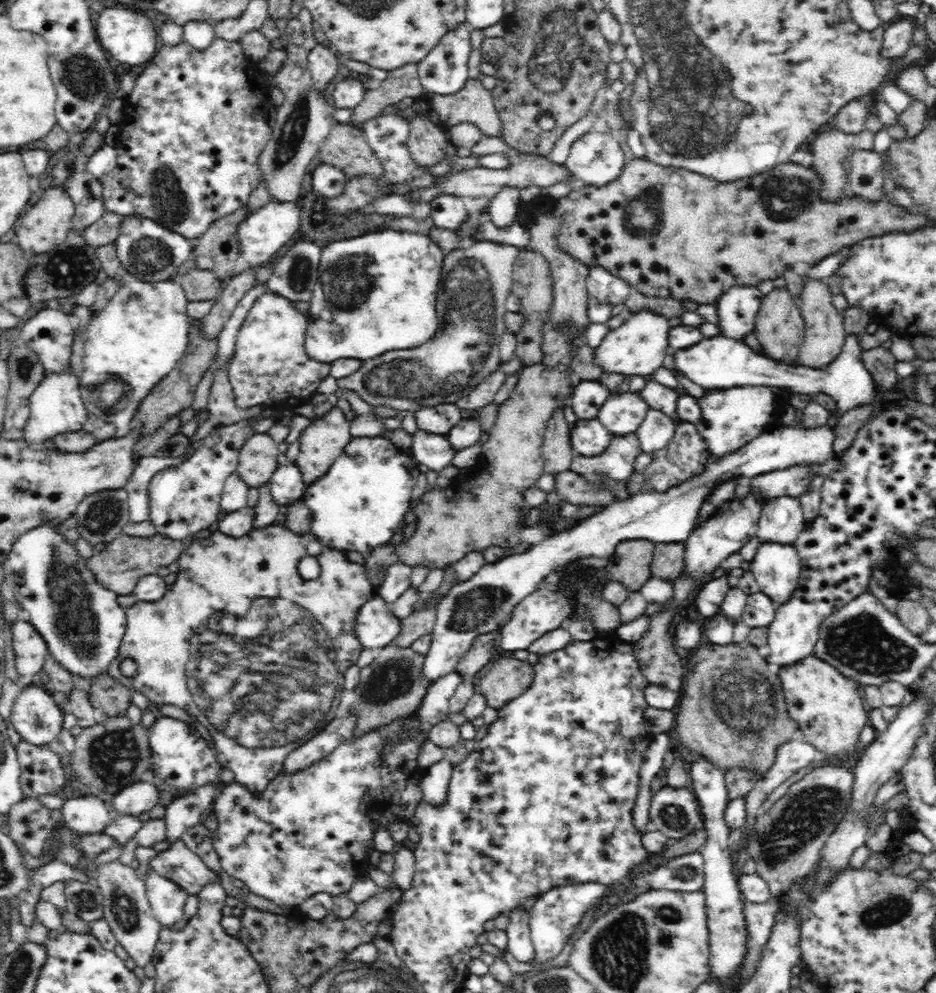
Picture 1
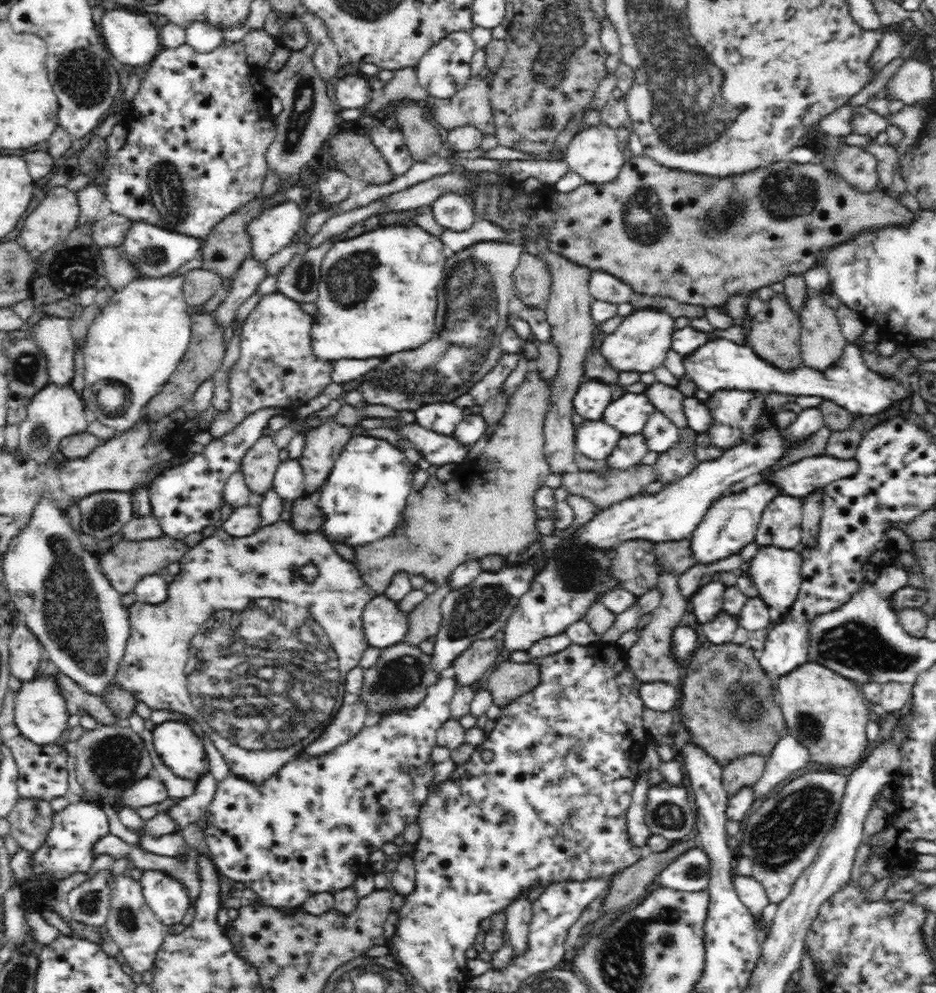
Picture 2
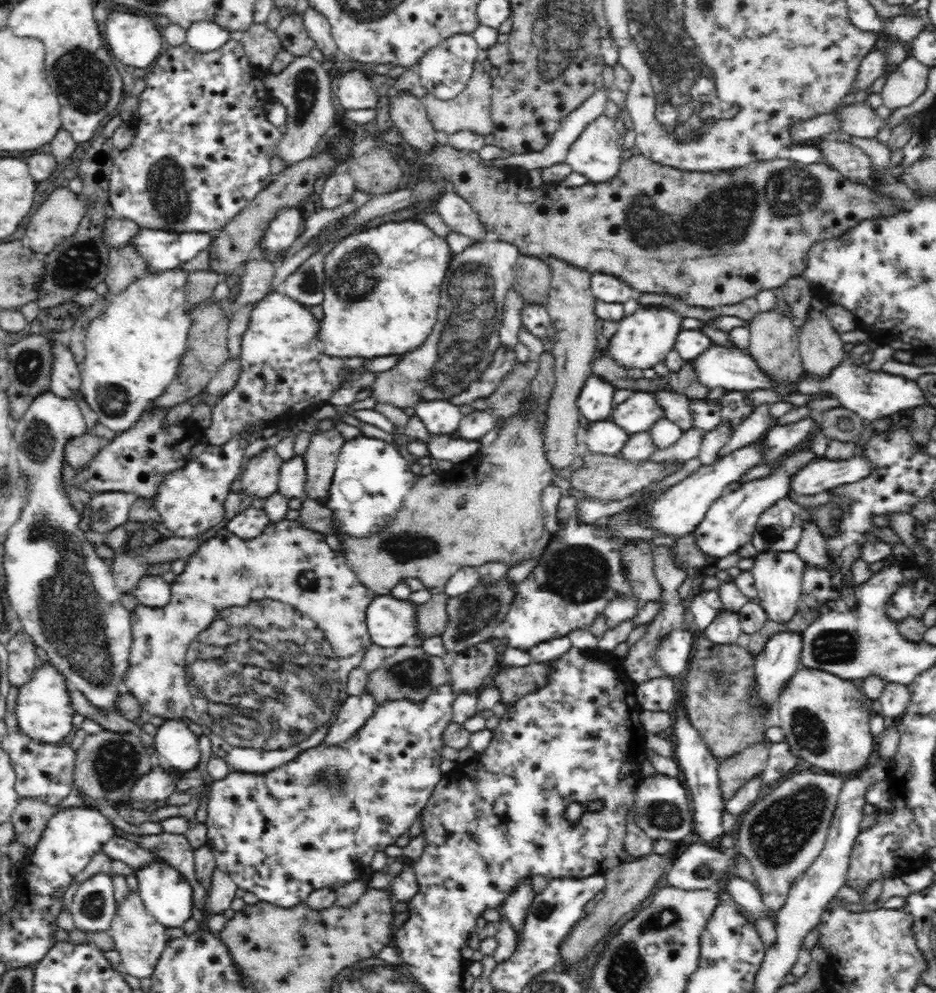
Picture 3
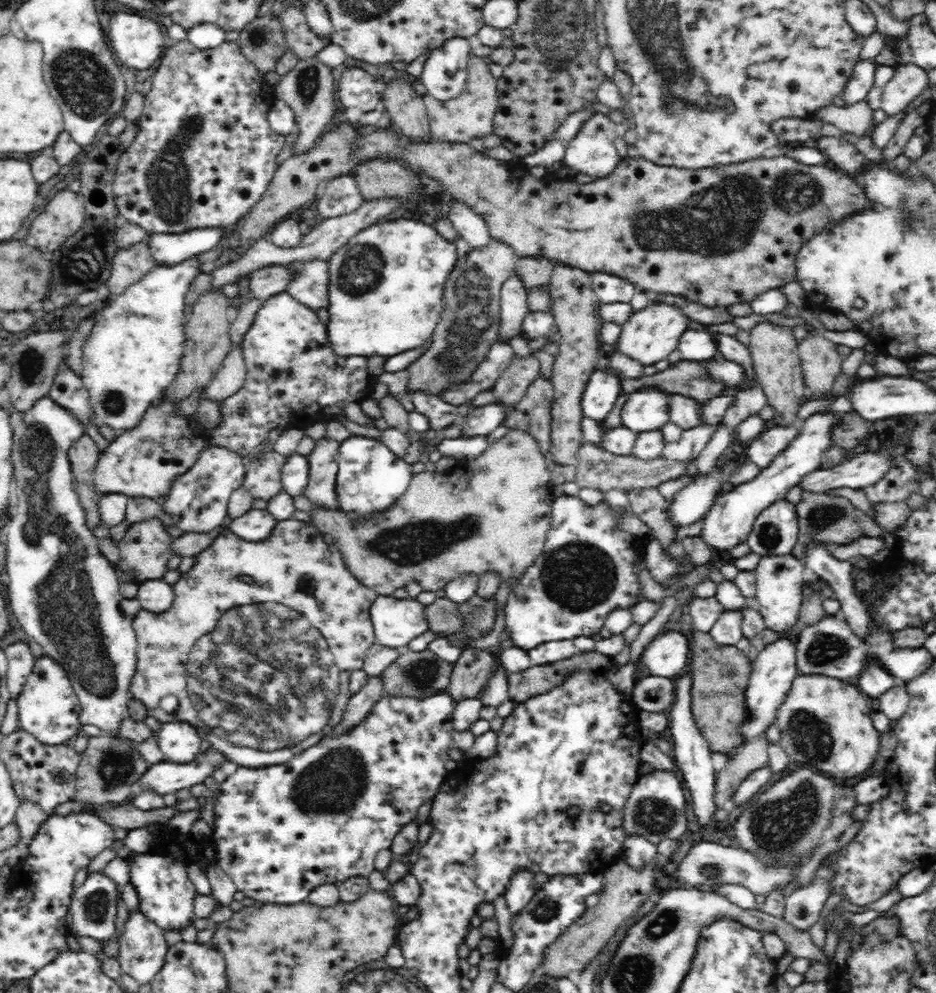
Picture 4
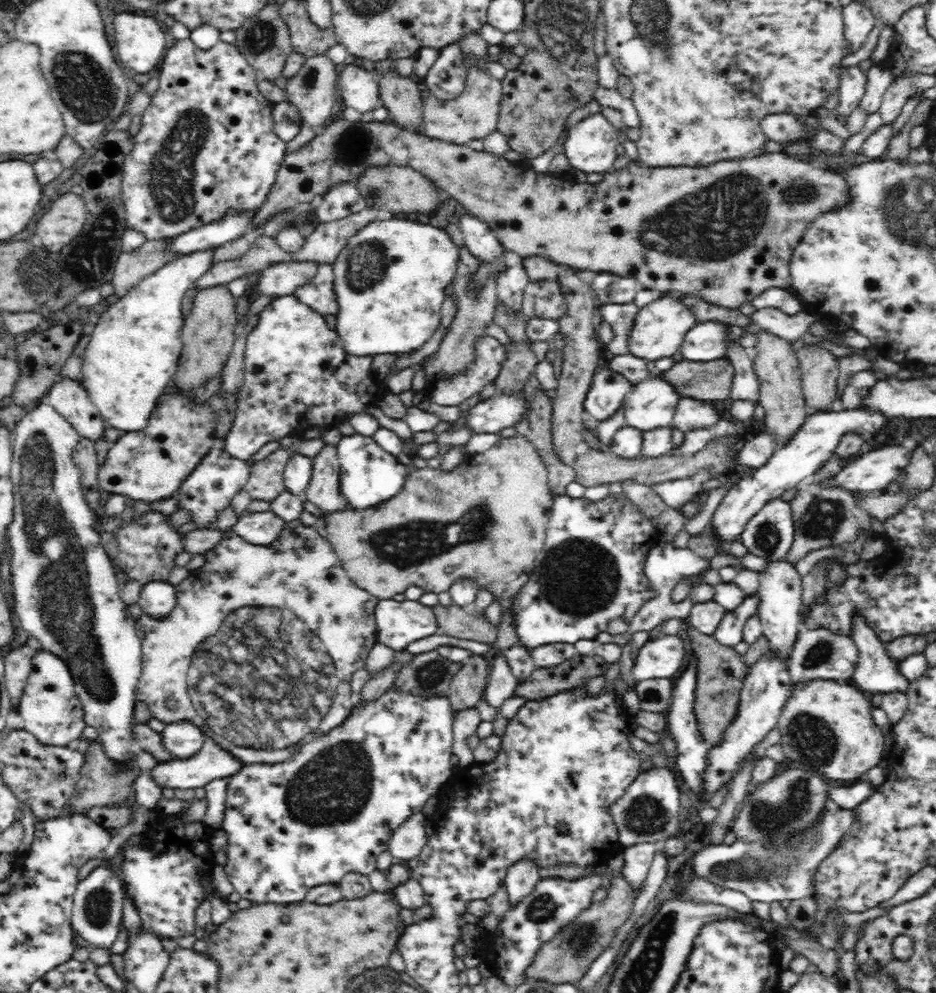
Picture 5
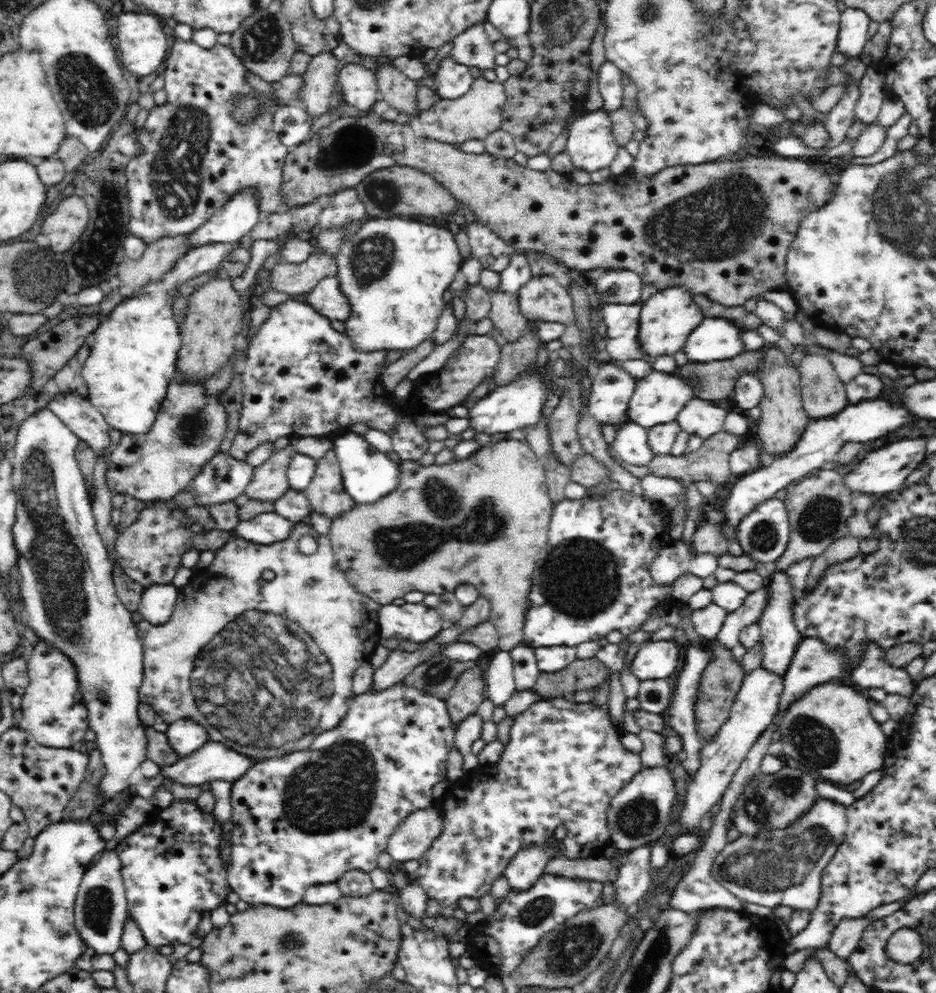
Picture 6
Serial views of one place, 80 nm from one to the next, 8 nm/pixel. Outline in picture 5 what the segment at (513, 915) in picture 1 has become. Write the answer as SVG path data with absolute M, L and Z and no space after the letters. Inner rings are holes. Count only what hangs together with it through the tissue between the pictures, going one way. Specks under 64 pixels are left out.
M528 860L516 862L508 872L504 880L504 888L508 893L508 901L512 907L518 905L524 897L531 896L536 889L536 884L542 878L537 866Z

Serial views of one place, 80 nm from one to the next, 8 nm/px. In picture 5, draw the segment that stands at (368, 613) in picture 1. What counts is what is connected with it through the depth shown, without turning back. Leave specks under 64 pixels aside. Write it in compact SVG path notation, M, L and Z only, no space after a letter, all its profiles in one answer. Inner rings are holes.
M379 599L373 618L377 642L397 651L405 650L410 642L438 633L431 607L419 600Z

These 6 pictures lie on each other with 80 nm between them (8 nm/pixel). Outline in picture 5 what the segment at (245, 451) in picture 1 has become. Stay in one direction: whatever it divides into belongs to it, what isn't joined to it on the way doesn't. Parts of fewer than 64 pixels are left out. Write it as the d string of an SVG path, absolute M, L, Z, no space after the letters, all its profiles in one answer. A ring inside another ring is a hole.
M282 449L272 452L264 460L251 462L248 482L243 490L254 500L271 501L285 492L283 470L292 454Z

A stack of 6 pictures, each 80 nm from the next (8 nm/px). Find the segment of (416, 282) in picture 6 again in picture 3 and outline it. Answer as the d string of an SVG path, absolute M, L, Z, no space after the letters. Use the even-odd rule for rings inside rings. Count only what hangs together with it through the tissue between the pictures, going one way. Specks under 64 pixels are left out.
M390 222L340 238L324 259L325 281L321 284L324 316L317 326L321 354L329 358L365 360L399 355L422 346L437 321L441 286L451 258L445 239L436 236L420 222Z

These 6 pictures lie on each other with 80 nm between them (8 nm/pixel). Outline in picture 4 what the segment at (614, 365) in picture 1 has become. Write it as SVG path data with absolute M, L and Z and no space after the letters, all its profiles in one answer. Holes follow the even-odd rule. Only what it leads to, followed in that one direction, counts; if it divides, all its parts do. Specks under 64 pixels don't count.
M652 302L644 309L632 312L628 320L621 324L620 336L610 351L627 356L642 366L652 366L660 360L667 359L672 350L676 350L678 340L682 332L688 328L689 322L689 318L684 316L679 308L662 302Z

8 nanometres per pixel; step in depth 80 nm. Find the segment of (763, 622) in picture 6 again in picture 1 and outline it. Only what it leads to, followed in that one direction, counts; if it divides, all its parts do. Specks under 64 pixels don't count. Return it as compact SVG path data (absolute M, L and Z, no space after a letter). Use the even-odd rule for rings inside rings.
M761 542L750 565L751 572L760 585L760 591L766 593L774 603L787 601L797 589L801 561L794 544Z

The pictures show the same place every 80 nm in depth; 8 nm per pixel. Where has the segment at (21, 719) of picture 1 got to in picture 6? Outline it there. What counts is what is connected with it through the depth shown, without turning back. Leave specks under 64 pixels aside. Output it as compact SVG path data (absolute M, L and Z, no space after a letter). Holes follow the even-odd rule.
M41 639L34 646L31 658L27 662L29 672L29 683L22 697L21 711L24 722L28 724L28 731L38 743L52 748L71 748L75 742L84 739L86 731L89 729L87 721L87 711L78 690L76 680L76 669L67 656L50 647Z

